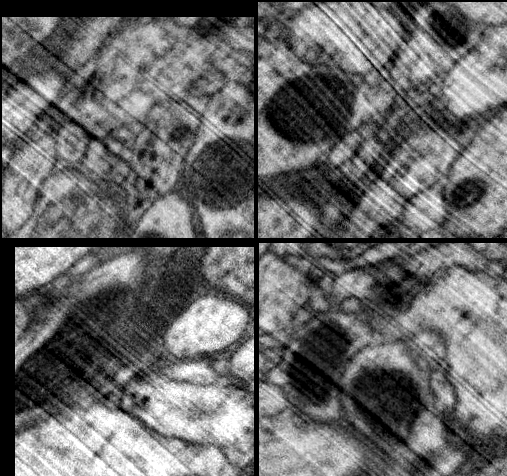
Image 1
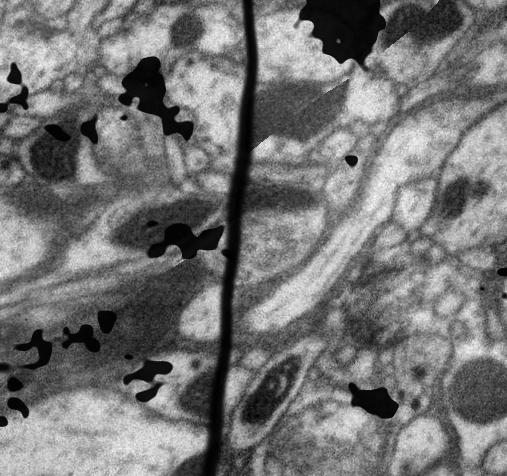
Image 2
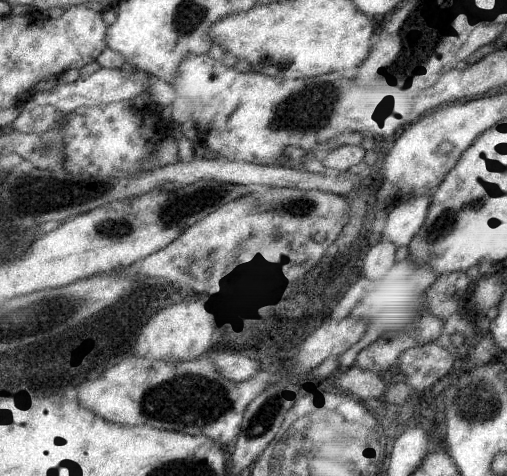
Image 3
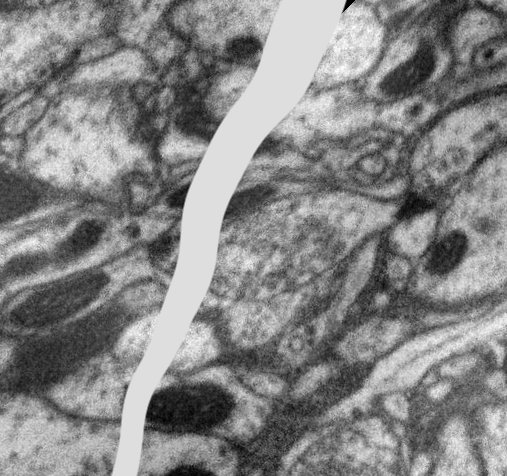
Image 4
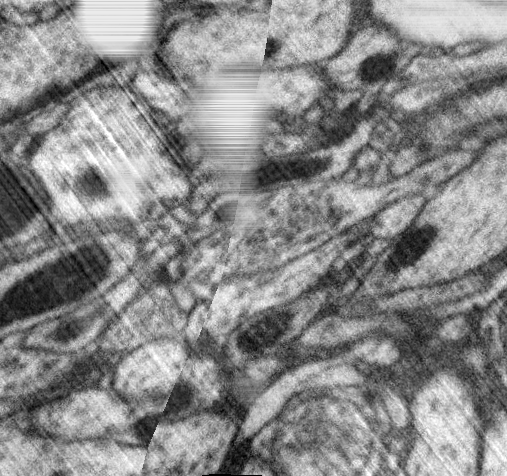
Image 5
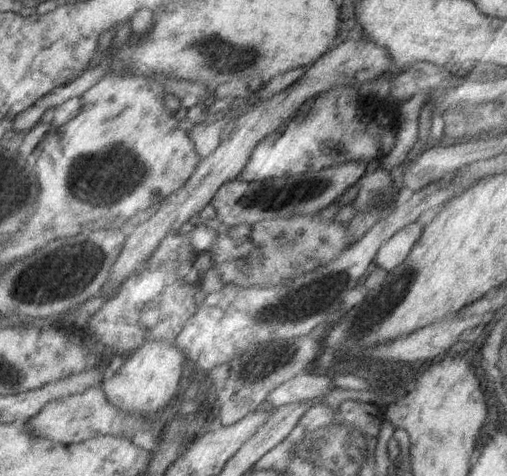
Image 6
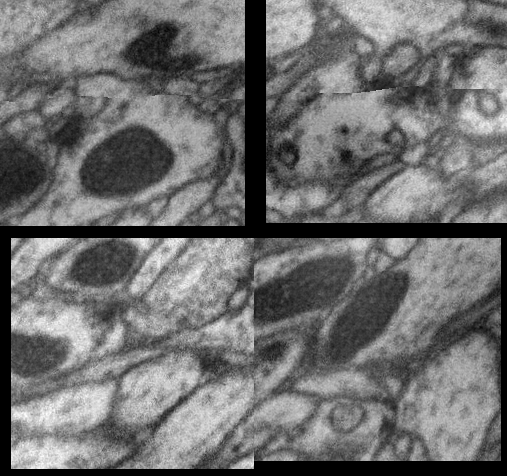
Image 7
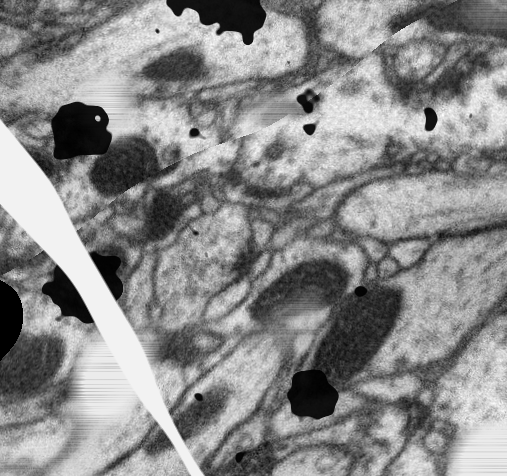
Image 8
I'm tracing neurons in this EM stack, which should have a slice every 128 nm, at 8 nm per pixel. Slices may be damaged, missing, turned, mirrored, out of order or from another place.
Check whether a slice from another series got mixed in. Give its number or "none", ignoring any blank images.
none

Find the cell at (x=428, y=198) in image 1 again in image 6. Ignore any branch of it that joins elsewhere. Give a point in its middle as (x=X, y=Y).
(x=389, y=254)

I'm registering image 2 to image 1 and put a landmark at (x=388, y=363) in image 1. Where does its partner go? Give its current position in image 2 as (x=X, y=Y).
(x=132, y=132)

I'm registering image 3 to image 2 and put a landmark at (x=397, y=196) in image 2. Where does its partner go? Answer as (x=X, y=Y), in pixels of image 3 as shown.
(x=397, y=205)

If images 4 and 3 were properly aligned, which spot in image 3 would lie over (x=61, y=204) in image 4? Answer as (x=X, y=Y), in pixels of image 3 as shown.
(x=81, y=204)

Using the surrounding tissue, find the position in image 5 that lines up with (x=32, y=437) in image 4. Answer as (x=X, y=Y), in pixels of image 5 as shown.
(x=41, y=455)

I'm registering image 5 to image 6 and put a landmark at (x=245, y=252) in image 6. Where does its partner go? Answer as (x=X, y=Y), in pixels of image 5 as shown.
(x=247, y=231)

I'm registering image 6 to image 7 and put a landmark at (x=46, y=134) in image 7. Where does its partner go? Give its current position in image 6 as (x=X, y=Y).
(x=34, y=141)

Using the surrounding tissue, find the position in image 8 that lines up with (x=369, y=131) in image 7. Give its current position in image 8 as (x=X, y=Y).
(x=361, y=131)

